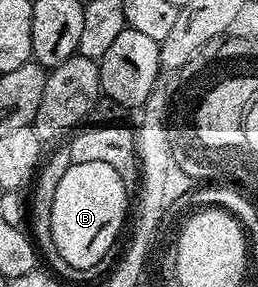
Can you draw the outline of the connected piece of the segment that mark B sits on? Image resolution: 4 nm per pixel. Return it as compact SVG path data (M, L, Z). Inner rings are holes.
M80 162L78 164L71 164L68 169L60 173L54 186L54 198L52 199L52 207L50 208L50 230L52 231L52 239L56 243L56 251L60 251L60 255L68 263L72 263L76 267L81 269L93 270L94 265L98 265L106 256L110 253L110 248L114 245L114 240L118 237L118 232L122 229L122 224L128 221L128 211L126 215L126 193L128 193L128 186L122 182L120 175L115 169L107 165L106 163L98 162Z

